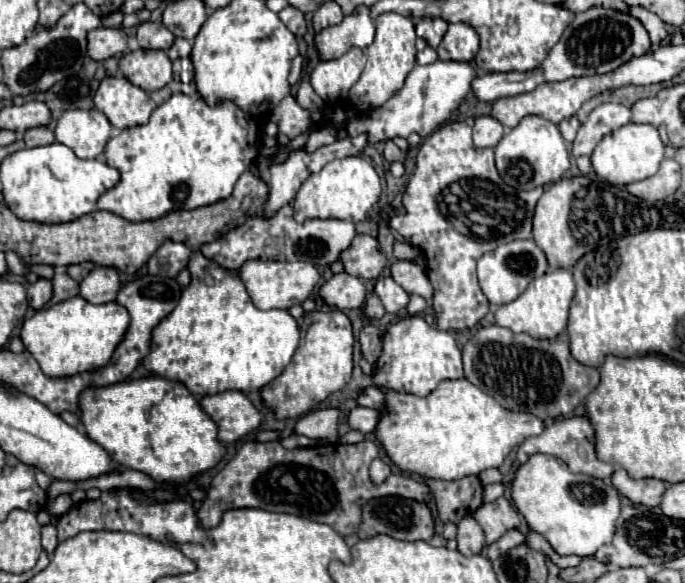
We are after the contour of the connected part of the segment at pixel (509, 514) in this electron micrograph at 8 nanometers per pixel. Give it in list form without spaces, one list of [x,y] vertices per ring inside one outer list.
[[[506,498],[482,504],[472,516],[482,526],[486,534],[486,544],[496,542],[498,538],[502,538],[504,532],[520,526],[520,514]]]

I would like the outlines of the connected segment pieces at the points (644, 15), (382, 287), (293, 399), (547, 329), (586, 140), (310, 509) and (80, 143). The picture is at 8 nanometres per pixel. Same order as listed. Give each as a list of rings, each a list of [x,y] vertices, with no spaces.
[[[632,6],[632,8],[630,8],[630,14],[632,14],[634,18],[638,18],[638,20],[644,24],[644,28],[648,30],[648,34],[650,34],[650,38],[652,38],[652,48],[658,48],[660,42],[668,36],[668,32],[666,32],[666,28],[664,28],[664,22],[662,22],[654,12],[650,12],[650,10],[642,8],[642,6]]]
[[[380,276],[374,290],[376,290],[378,298],[382,300],[386,312],[390,312],[390,314],[396,314],[402,308],[406,308],[408,298],[410,298],[408,292],[402,286],[398,286],[390,276]]]
[[[340,310],[310,312],[300,326],[300,346],[286,366],[286,370],[260,390],[260,396],[268,408],[274,410],[278,420],[298,418],[314,410],[330,394],[338,392],[352,378],[352,324]]]
[[[564,268],[546,272],[544,276],[532,280],[528,288],[510,304],[504,304],[496,312],[496,324],[504,326],[512,332],[526,332],[538,340],[544,338],[554,338],[564,332],[566,322],[568,322],[568,308],[570,300],[574,296],[574,280],[572,274]]]
[[[600,104],[596,106],[590,116],[588,122],[580,126],[576,140],[572,144],[572,154],[574,156],[590,156],[596,148],[596,144],[610,132],[614,132],[616,128],[628,124],[632,120],[632,112],[630,108],[622,106],[622,104]]]
[[[368,440],[352,446],[328,444],[296,450],[284,450],[278,442],[246,442],[212,480],[198,518],[204,528],[212,528],[220,522],[222,512],[226,510],[262,508],[322,522],[334,528],[340,536],[350,536],[358,530],[362,504],[370,498],[404,496],[420,502],[428,500],[430,488],[424,482],[416,482],[402,474],[392,474],[382,484],[374,484],[368,476],[368,466],[376,456],[378,446]]]
[[[66,110],[58,118],[56,140],[74,150],[78,158],[96,158],[112,136],[108,118],[98,110]]]

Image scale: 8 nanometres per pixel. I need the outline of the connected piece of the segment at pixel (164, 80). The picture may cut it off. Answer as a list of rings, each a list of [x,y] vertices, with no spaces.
[[[134,50],[118,60],[122,74],[148,94],[164,88],[172,80],[172,62],[162,50]]]

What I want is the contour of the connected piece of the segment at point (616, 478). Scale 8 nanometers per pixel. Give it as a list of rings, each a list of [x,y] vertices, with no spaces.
[[[622,468],[614,470],[612,486],[618,490],[620,496],[628,498],[632,504],[644,504],[644,506],[658,506],[662,500],[662,492],[666,488],[662,480],[654,480],[654,478],[634,480]]]

